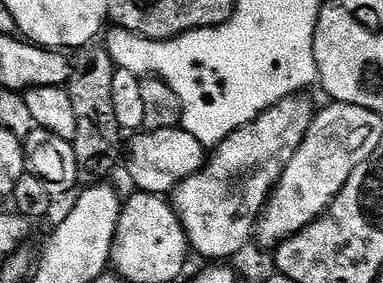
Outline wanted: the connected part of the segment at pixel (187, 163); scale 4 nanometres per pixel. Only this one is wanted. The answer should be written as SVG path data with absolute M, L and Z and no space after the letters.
M180 126L154 132L145 130L134 135L132 140L133 145L130 148L128 145L127 156L129 152L129 176L133 179L132 187L134 189L169 194L191 174L195 174L200 168L205 167L206 145L200 144L195 137L185 132L184 128Z

